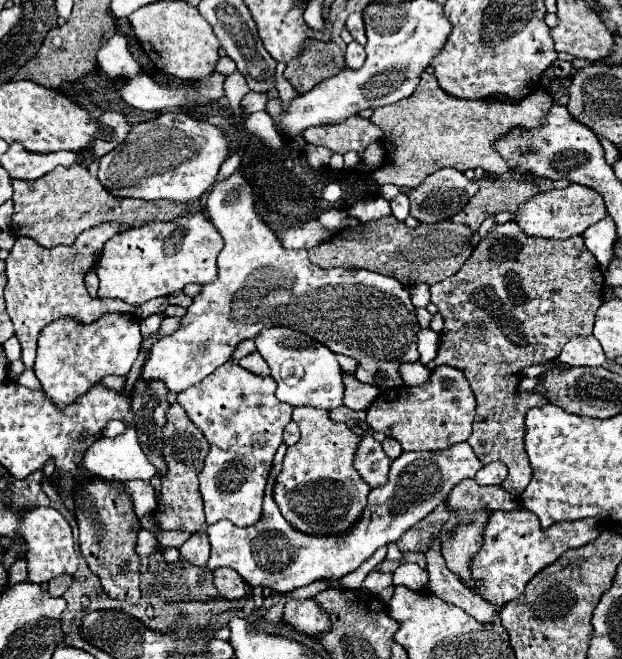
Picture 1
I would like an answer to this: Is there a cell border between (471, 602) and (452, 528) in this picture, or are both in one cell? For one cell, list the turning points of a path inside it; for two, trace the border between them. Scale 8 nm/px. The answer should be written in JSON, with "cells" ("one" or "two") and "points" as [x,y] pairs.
{"cells":"two","points":[[436,537],[440,541],[440,552],[450,572],[459,576],[462,584],[465,584],[471,591],[477,591]]}

